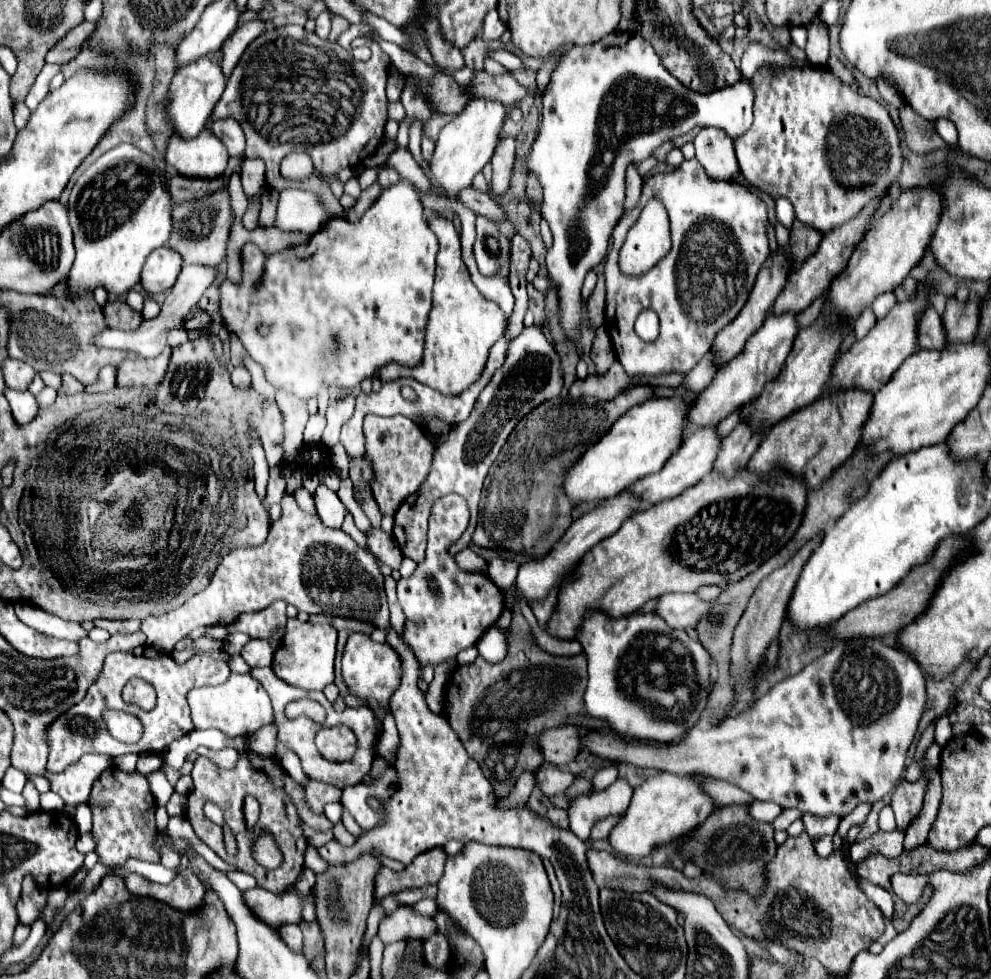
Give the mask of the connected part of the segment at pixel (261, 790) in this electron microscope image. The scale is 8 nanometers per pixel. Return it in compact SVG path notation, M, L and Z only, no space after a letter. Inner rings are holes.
M239 750L239 760L233 768L225 770L217 764L213 764L209 758L205 756L199 756L193 764L193 790L189 794L189 802L187 802L187 812L185 812L185 818L191 822L195 834L217 854L221 856L227 864L231 866L237 866L241 872L247 872L251 874L259 886L263 886L265 890L281 896L291 884L295 884L297 876L301 874L303 870L303 858L305 858L305 850L307 850L307 844L305 844L305 836L303 836L303 830L301 830L301 824L303 820L299 818L299 812L297 812L297 806L293 804L293 800L289 798L289 794L285 792L285 778L289 776L285 772L285 768L273 758L273 756L263 756L255 750ZM247 794L259 794L259 804L261 804L261 816L259 816L259 824L255 826L257 832L259 828L267 828L273 832L275 840L281 844L285 856L287 856L287 864L283 864L279 870L265 870L261 868L253 858L251 858L251 840L257 836L257 832L251 832L251 828L245 824L245 814L243 814L243 800ZM211 800L215 802L221 810L223 810L223 818L225 818L225 826L229 826L233 832L235 832L235 838L237 838L237 844L239 844L239 854L237 856L227 856L225 852L225 846L223 846L223 826L219 824L213 824L209 818L205 818L203 814L203 804ZM293 830L301 830L301 848L299 848L299 838L295 834L291 834Z

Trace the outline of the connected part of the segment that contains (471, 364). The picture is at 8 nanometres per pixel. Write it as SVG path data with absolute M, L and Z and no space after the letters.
M439 218L433 220L429 226L439 240L439 252L433 288L433 308L429 312L429 330L425 336L425 360L417 368L401 368L399 364L389 364L385 368L379 368L377 376L383 384L399 378L415 378L421 384L441 392L443 396L459 396L473 382L479 380L487 362L489 348L505 330L505 316L501 308L497 310L493 302L485 300L471 282L467 266L461 260L459 234L453 222Z

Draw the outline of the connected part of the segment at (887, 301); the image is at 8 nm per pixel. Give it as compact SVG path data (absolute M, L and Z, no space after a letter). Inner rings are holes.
M885 292L885 294L877 296L877 300L871 304L871 308L873 308L873 312L877 314L877 318L883 318L885 314L891 312L891 308L893 308L895 304L897 304L895 294L893 294L893 292Z

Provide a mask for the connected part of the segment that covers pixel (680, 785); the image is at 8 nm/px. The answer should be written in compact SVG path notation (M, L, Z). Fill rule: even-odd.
M657 772L635 788L631 804L623 818L609 834L609 844L615 852L635 858L649 856L657 846L667 846L681 836L689 834L695 826L701 826L713 812L715 804L701 792L699 784L689 776L675 776L669 772Z

